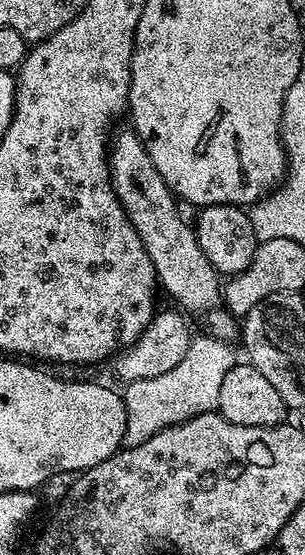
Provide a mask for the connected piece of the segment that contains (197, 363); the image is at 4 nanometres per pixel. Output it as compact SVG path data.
M208 335L194 336L185 353L185 357L177 363L173 369L166 370L158 377L142 378L141 381L131 382L124 386L122 396L125 405L126 425L123 434L123 444L126 447L136 447L161 430L174 423L183 422L192 415L200 415L203 412L214 411L218 408L222 378L229 369L235 366L237 357L233 355L231 345L226 340Z

